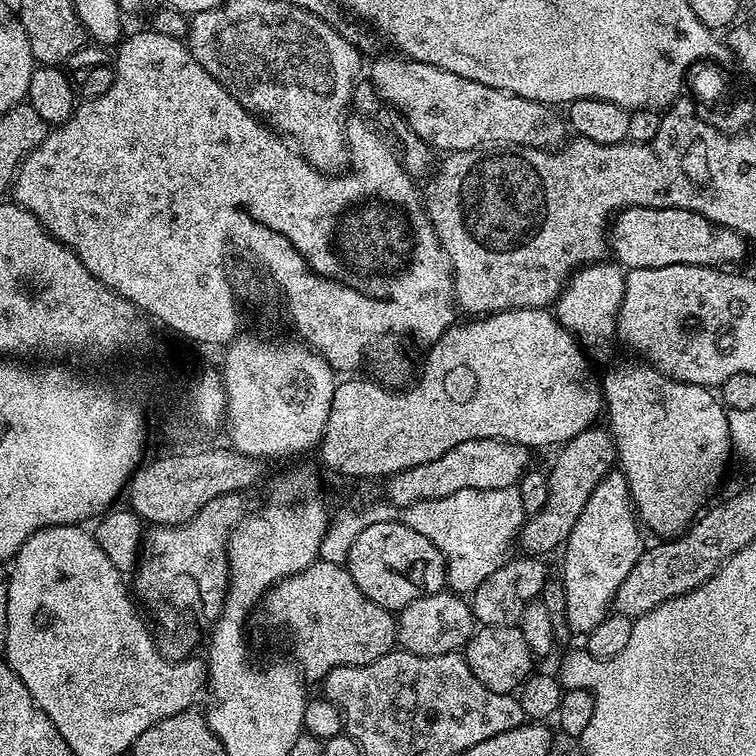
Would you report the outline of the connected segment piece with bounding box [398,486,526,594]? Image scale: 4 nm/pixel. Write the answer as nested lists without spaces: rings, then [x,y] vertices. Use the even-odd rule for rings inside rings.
[[[513,486],[502,490],[467,488],[446,498],[414,502],[399,513],[398,519],[438,546],[448,575],[447,587],[457,594],[470,594],[509,559],[508,551],[514,548],[526,514]]]

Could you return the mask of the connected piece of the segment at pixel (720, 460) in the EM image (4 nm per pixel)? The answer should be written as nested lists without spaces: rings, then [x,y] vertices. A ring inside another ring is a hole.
[[[651,366],[643,367],[632,368],[629,372],[623,372],[620,368],[612,368],[605,374],[604,380],[602,376],[602,404],[606,409],[606,420],[608,416],[609,425],[607,424],[607,427],[610,429],[612,440],[616,444],[618,468],[628,479],[628,493],[632,495],[632,503],[636,509],[639,523],[647,531],[649,528],[656,535],[656,538],[679,538],[687,533],[693,521],[701,515],[702,509],[709,503],[708,495],[719,486],[720,479],[724,476],[724,467],[728,464],[728,452],[733,451],[730,430],[728,429],[728,412],[723,403],[701,384],[687,384],[681,380],[674,380],[671,376],[665,376],[663,372]]]

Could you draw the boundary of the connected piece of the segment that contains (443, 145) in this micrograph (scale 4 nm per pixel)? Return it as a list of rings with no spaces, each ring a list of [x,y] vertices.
[[[400,54],[384,56],[372,64],[372,84],[376,92],[388,104],[393,104],[404,115],[407,127],[418,138],[422,138],[434,150],[441,148],[441,153],[475,152],[489,146],[515,146],[518,148],[542,148],[552,150],[565,139],[566,124],[555,107],[539,104],[536,100],[515,96],[490,86],[482,86],[482,82],[470,82],[470,78],[462,78],[458,74],[450,74],[450,70],[442,70],[438,66],[430,66],[426,62],[409,60]]]

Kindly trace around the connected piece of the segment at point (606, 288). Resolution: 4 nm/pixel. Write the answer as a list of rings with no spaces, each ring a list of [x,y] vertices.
[[[615,262],[585,264],[575,269],[556,299],[556,319],[581,342],[610,339],[616,332],[616,314],[624,297],[625,275],[625,269]]]

